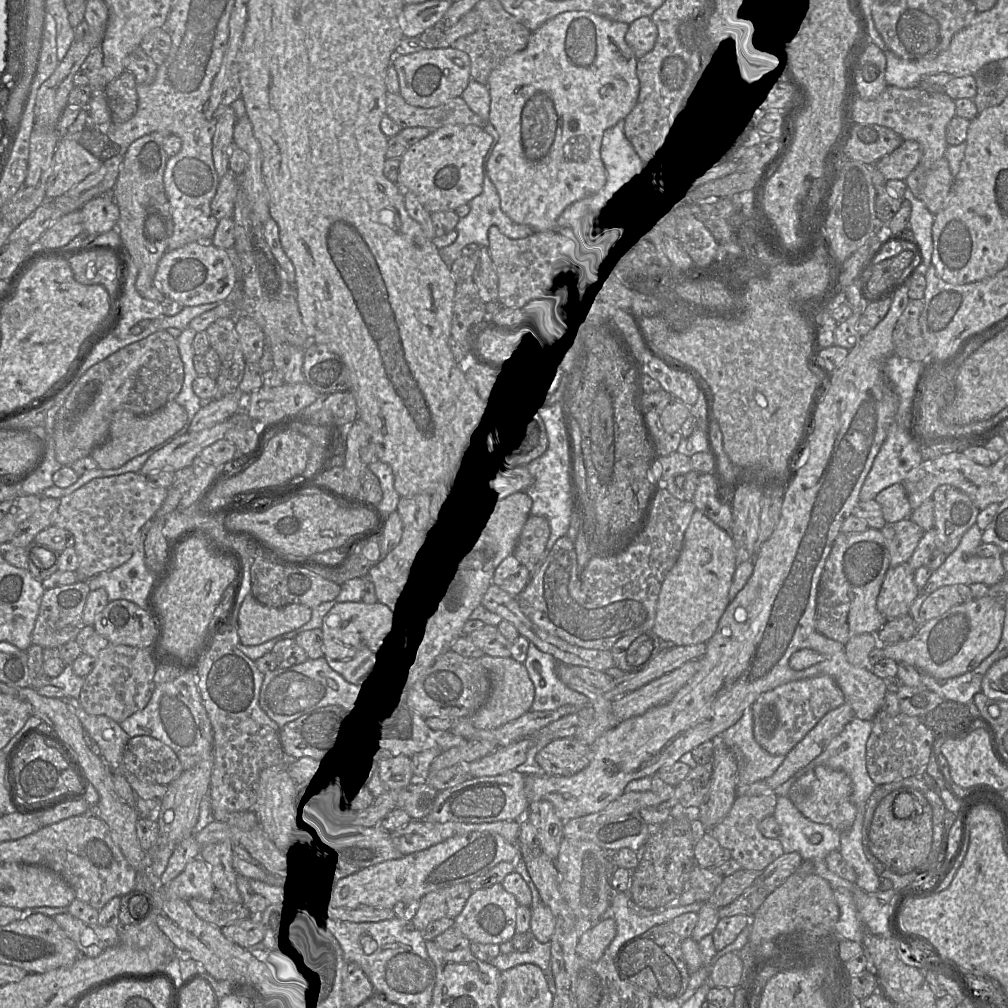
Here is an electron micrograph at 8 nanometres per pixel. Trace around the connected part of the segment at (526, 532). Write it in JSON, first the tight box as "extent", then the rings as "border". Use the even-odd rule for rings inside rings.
{"extent":[515,515,550,568],"border":[[[530,515],[521,531],[515,556],[520,564],[532,568],[541,560],[550,536],[549,521],[543,516]]]}

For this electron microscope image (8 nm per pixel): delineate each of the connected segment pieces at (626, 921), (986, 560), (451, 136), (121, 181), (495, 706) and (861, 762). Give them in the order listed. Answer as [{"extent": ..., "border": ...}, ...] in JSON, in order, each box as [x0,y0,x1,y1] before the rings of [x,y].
[{"extent":[602,892,703,957],"border":[[[618,892],[602,918],[611,918],[616,921],[617,932],[606,950],[606,954],[616,957],[620,947],[626,941],[641,935],[655,925],[670,923],[674,918],[687,912],[698,913],[703,902],[696,901],[684,906],[667,906],[657,909],[637,907],[629,892]]]},{"extent":[909,522,1006,627],"border":[[[977,522],[967,530],[963,535],[959,546],[956,550],[947,556],[945,562],[935,571],[932,572],[926,586],[920,590],[919,596],[913,602],[909,614],[919,627],[924,623],[920,617],[920,609],[926,598],[937,589],[948,585],[983,583],[987,586],[996,586],[1004,578],[1006,571],[1003,567],[1002,557],[979,557],[975,555],[976,548],[982,544],[983,531],[978,527]]]},{"extent":[398,125,492,212],"border":[[[446,125],[431,131],[400,158],[398,185],[412,191],[429,212],[454,211],[483,189],[482,163],[492,138],[475,125]]]},{"extent":[113,132,173,303],"border":[[[153,132],[131,143],[124,154],[118,179],[113,187],[113,199],[120,214],[116,229],[122,244],[133,259],[138,276],[135,287],[145,299],[162,303],[166,298],[155,284],[154,277],[173,234],[173,219],[167,199],[163,175],[169,157],[163,148],[167,132]]]},{"extent":[470,654,535,729],"border":[[[487,654],[481,657],[481,663],[489,672],[491,691],[487,701],[470,716],[472,724],[477,729],[499,728],[531,710],[535,687],[524,663],[516,661],[511,656],[489,656]]]},{"extent":[775,717,877,811],"border":[[[855,717],[845,726],[843,731],[830,742],[827,748],[819,756],[812,760],[802,771],[789,778],[786,782],[779,786],[775,790],[775,794],[777,796],[788,797],[790,788],[802,772],[822,765],[833,770],[842,771],[849,776],[853,786],[851,802],[855,806],[865,806],[866,811],[866,803],[877,787],[874,781],[870,778],[866,765],[866,745],[872,729],[872,721],[861,720]]]}]

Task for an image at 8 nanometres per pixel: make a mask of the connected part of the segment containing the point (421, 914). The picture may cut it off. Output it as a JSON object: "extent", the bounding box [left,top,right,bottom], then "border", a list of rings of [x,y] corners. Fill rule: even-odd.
{"extent":[411,883,472,931],"border":[[[460,883],[424,895],[411,920],[413,926],[419,931],[424,931],[435,920],[455,919],[463,910],[472,892],[468,883]]]}

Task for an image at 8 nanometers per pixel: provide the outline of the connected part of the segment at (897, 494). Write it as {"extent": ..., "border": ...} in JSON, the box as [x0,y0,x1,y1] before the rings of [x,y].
{"extent":[877,483,913,523],"border":[[[896,483],[877,494],[886,523],[895,523],[910,518],[913,510],[902,483]]]}

